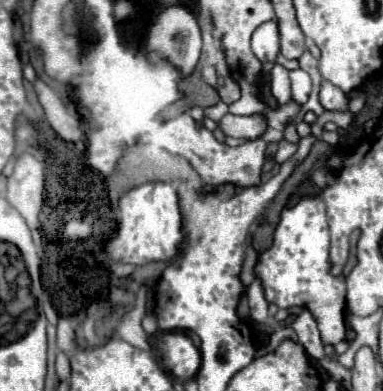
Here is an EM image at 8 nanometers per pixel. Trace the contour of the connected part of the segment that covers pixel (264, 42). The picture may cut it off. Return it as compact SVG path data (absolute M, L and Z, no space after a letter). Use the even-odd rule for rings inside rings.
M276 21L262 23L252 35L252 51L260 61L274 61L280 51L280 33Z

